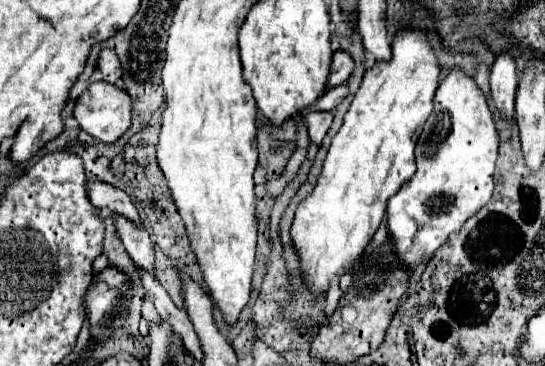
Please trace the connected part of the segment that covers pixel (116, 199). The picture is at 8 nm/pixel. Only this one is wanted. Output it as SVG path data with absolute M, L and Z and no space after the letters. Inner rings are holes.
M94 183L94 185L90 185L88 197L94 207L98 207L98 209L108 207L112 213L126 217L134 225L140 223L140 215L124 191L112 187L112 185L106 185L106 183Z

